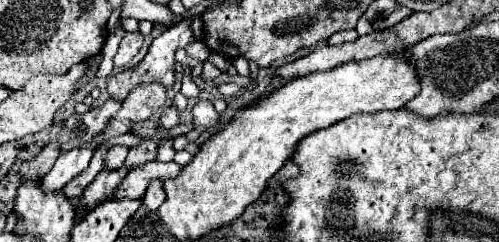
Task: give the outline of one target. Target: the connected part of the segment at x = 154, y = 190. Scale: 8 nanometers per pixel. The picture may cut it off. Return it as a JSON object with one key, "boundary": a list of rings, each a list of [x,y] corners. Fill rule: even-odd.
{"boundary":[[[152,182],[152,184],[148,186],[146,196],[144,196],[142,202],[144,202],[144,206],[146,206],[148,212],[156,212],[158,206],[160,206],[164,200],[166,200],[166,194],[164,194],[162,184],[160,184],[160,182]]]}

